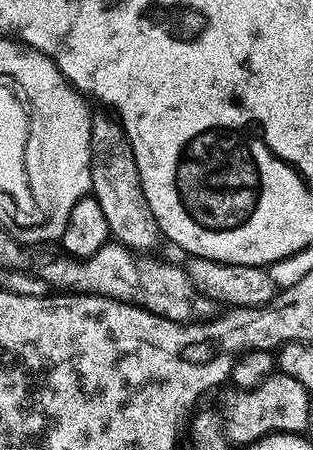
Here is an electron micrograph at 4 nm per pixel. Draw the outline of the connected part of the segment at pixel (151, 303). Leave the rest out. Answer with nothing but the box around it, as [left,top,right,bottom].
[42,243,211,323]

